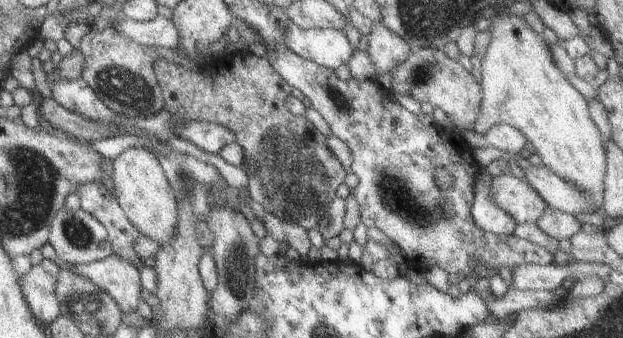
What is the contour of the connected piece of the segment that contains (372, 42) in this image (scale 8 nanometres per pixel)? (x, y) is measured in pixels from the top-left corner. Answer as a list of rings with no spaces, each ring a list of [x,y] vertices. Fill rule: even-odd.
[[[374,22],[368,37],[368,47],[364,51],[373,62],[376,77],[383,72],[391,72],[405,60],[409,45],[397,33],[387,30],[381,22]]]

